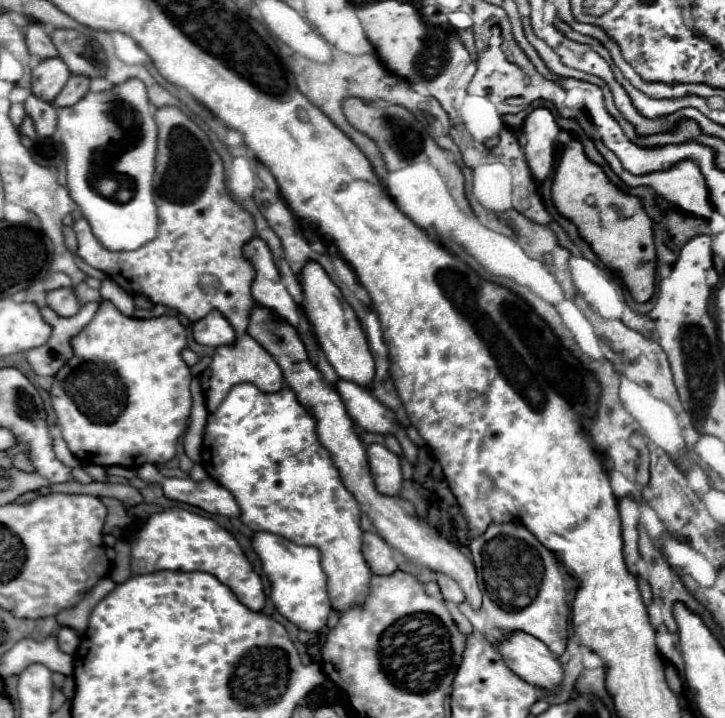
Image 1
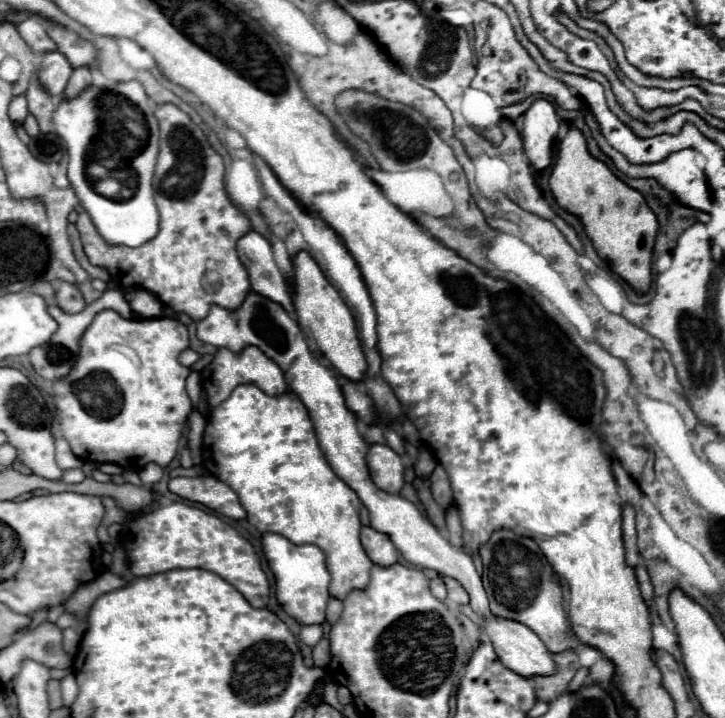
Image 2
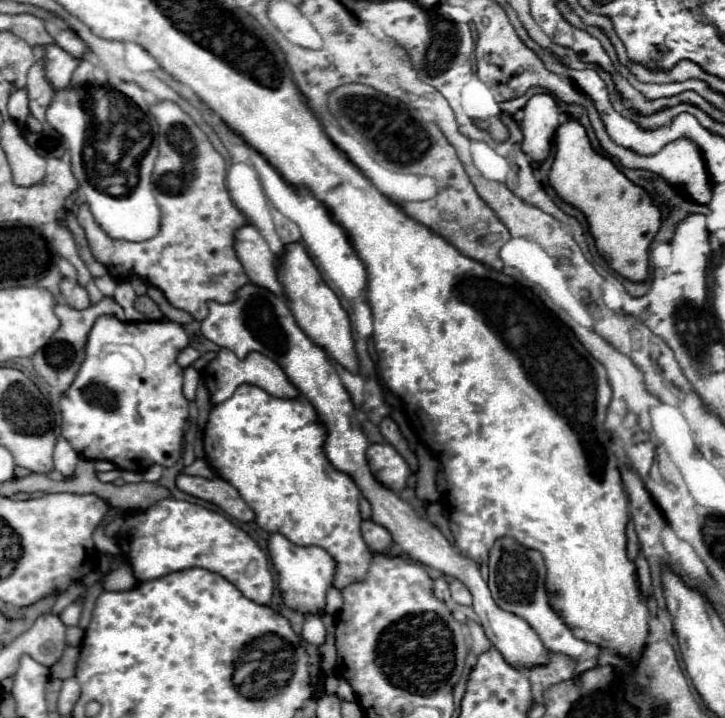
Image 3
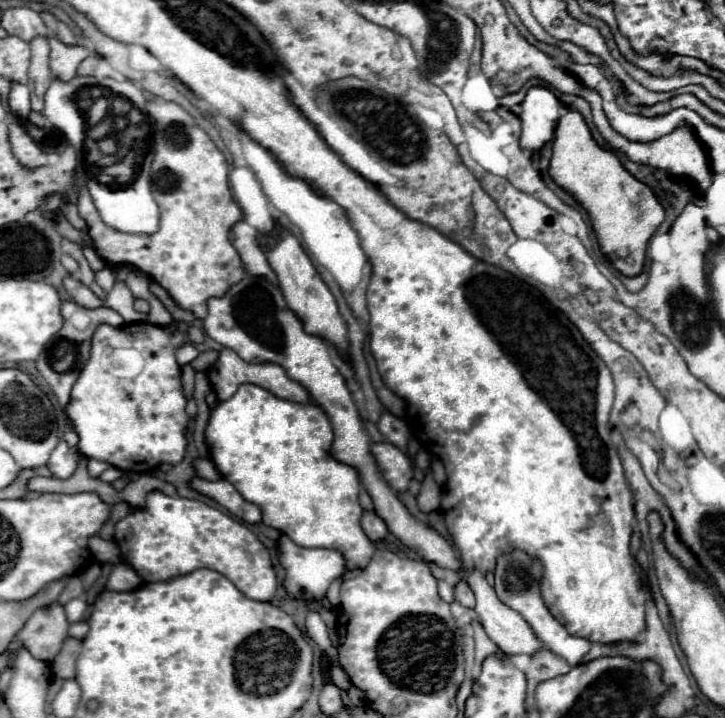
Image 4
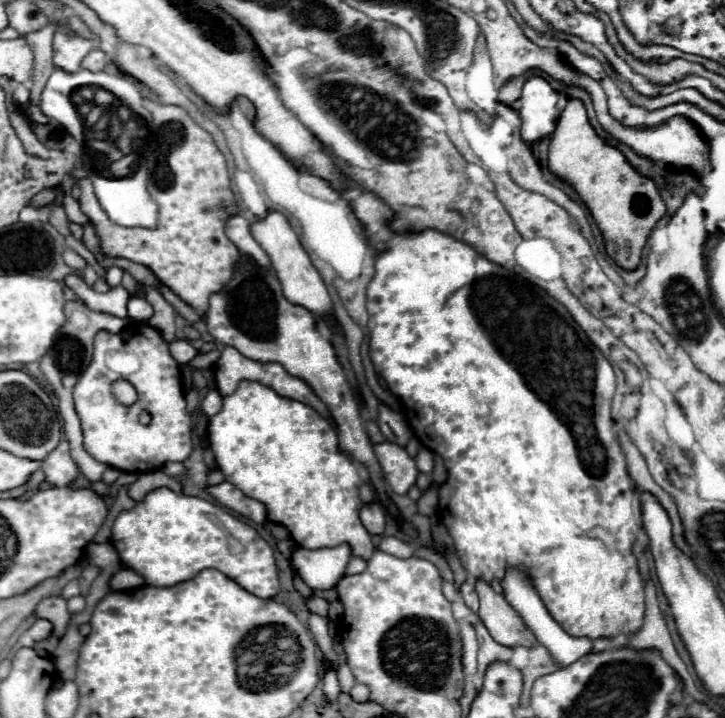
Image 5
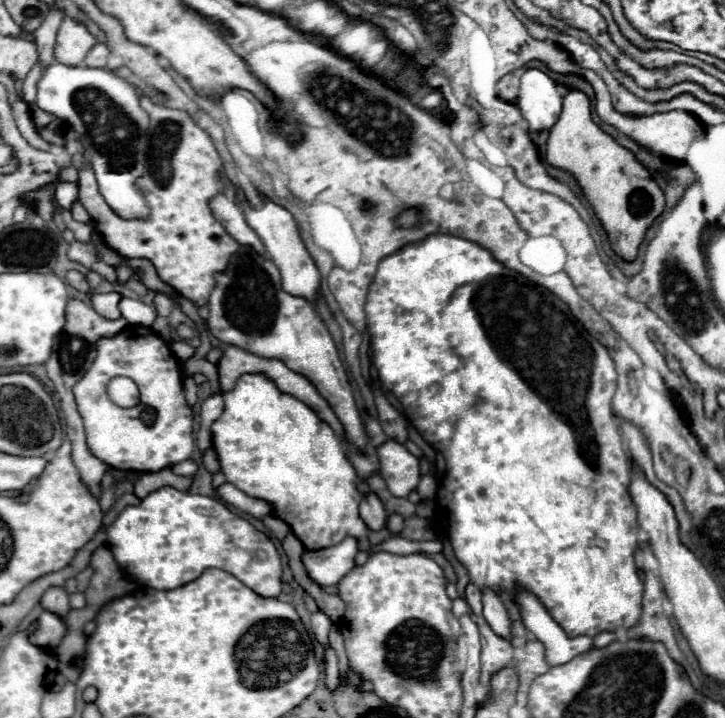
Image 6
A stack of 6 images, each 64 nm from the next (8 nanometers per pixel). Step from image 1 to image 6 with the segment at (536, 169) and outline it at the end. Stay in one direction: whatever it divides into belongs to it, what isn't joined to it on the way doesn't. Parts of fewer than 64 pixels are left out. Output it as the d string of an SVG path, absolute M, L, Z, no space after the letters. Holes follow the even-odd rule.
M526 68L520 78L520 94L516 100L522 116L530 124L530 132L548 130L560 116L562 94L556 82L538 68Z

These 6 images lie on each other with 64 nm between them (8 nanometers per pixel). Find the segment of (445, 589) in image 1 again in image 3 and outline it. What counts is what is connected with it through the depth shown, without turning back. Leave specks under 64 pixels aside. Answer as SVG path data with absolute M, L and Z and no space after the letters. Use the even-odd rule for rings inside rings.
M452 580L450 582L450 592L452 592L452 600L454 602L464 604L464 606L470 606L472 604L472 594L468 592L468 588L460 580Z

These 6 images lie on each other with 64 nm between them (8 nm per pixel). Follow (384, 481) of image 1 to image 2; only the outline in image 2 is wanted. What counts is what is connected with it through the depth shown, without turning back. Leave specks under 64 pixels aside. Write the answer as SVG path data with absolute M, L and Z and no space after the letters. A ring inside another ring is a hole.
M372 444L366 462L370 476L378 488L390 494L398 494L404 486L404 464L402 458L386 444Z

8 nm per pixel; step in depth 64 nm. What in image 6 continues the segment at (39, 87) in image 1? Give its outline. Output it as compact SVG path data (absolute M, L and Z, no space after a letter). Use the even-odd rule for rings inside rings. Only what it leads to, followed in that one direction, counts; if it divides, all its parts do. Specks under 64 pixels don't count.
M66 16L60 30L58 30L58 38L56 38L56 50L54 56L58 62L68 64L68 66L80 66L84 56L88 54L88 50L96 44L98 40L88 32L88 28L72 18Z

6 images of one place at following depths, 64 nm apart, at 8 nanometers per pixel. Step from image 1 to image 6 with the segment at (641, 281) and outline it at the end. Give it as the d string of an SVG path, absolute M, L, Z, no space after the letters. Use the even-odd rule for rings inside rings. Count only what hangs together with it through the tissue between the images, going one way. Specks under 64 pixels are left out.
M568 90L564 94L562 114L548 136L548 162L574 174L608 232L612 250L624 260L634 260L646 230L664 210L664 192L628 148L600 130L592 120L590 98L580 90Z

